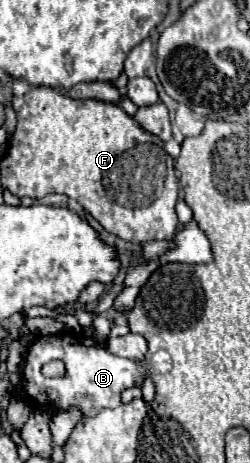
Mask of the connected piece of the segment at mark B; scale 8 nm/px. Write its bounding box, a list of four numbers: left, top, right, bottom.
[22,334,146,416]

